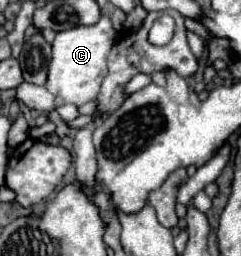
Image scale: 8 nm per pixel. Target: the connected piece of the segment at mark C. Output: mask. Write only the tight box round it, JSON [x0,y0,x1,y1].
[46,16,116,106]

